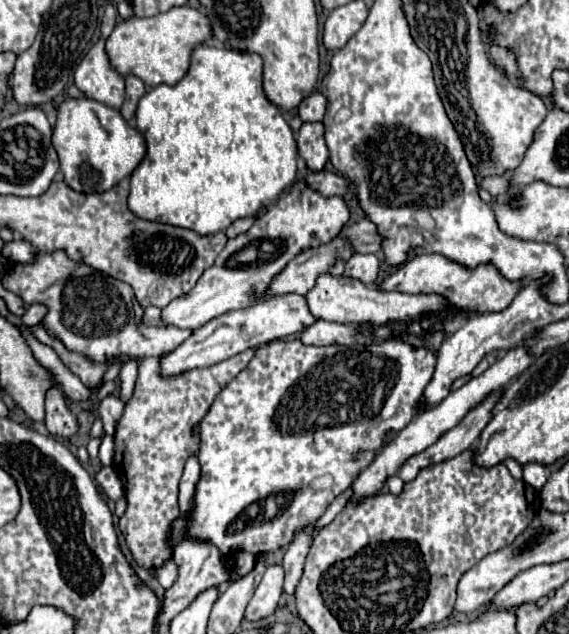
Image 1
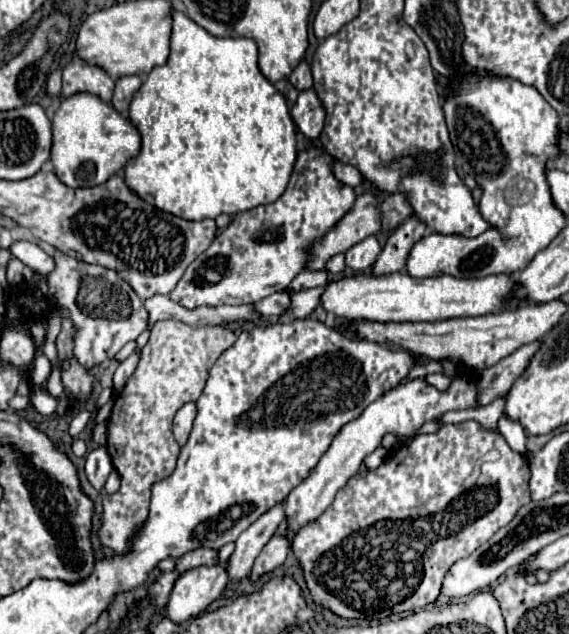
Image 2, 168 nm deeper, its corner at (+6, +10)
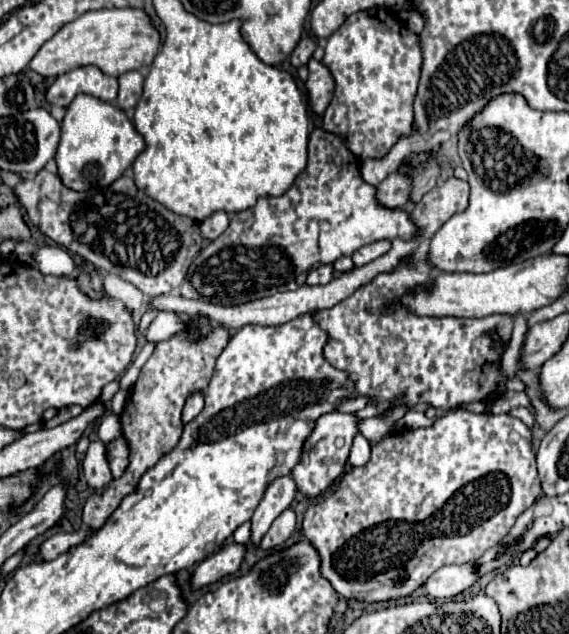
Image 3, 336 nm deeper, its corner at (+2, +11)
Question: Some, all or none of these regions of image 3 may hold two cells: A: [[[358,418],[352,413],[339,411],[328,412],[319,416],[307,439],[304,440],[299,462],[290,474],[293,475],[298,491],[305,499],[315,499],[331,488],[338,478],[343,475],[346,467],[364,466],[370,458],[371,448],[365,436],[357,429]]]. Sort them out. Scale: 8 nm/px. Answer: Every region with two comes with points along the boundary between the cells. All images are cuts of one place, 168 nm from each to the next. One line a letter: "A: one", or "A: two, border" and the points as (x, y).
A: two, border (358, 433), (352, 438), (347, 458), (348, 464)

